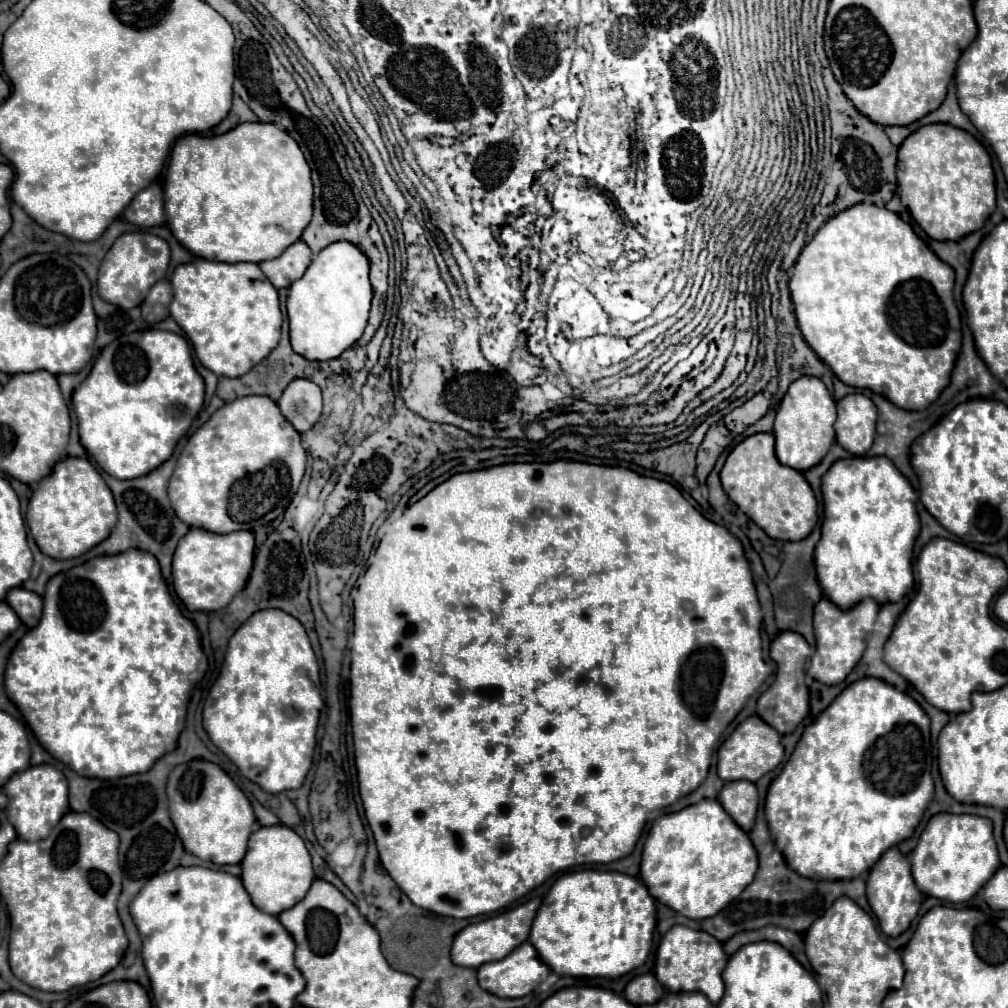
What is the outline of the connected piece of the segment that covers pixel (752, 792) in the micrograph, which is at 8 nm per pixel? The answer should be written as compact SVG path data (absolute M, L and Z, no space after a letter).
M751 781L725 783L717 799L743 831L749 833L753 829L757 815L757 787Z

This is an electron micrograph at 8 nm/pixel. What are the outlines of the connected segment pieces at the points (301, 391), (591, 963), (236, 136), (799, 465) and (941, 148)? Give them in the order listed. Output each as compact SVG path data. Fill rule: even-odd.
M295 379L277 401L281 413L299 431L309 431L321 417L321 389L313 381Z
M569 871L561 875L543 899L529 943L557 975L617 979L641 967L651 951L655 901L647 887L617 871Z
M241 123L229 133L219 137L199 137L199 135L181 137L171 151L171 161L169 161L169 169L165 177L165 215L167 215L167 225L171 227L171 233L175 235L175 239L195 257L209 259L209 261L223 261L223 263L241 263L241 261L261 263L265 259L279 257L289 245L299 241L303 229L309 225L313 215L313 183L311 183L309 165L301 149L297 149L297 143L293 141L293 137L289 137L289 133L285 133L277 125L269 125L269 123Z
M801 377L801 379L793 381L793 385L789 387L787 395L783 397L783 401L777 409L777 417L775 417L773 435L775 435L777 459L783 465L793 467L797 471L807 471L807 469L815 467L825 457L829 447L835 443L835 429L833 429L835 417L837 417L835 401L821 379Z
M935 123L911 133L899 147L897 193L919 227L935 241L959 241L979 231L995 211L995 177L985 147L967 131Z

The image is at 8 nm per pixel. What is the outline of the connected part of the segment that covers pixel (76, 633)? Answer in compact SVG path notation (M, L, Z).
M129 549L129 551L119 553L119 555L95 557L83 565L77 565L69 571L55 575L47 583L47 591L45 591L43 601L45 601L45 607L43 607L43 615L41 615L39 625L25 633L25 637L17 643L17 647L13 649L13 653L7 661L5 691L7 691L9 699L19 707L21 715L25 717L29 727L33 729L39 743L57 761L61 761L65 765L73 765L75 773L79 773L79 775L85 773L85 777L97 777L97 779L121 779L127 775L149 771L157 759L161 759L163 755L171 753L177 747L179 733L185 725L187 701L191 697L189 685L195 685L197 681L201 681L205 671L207 671L207 657L201 651L199 633L197 633L193 621L183 617L177 603L171 599L167 585L161 577L157 559L151 553L137 551L137 549Z

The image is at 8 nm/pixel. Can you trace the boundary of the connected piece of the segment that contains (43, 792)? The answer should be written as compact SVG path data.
M51 765L29 767L21 773L15 773L3 787L3 793L9 799L7 817L9 823L17 829L17 837L23 841L41 841L49 835L51 827L69 811L67 805L67 779L61 771Z

